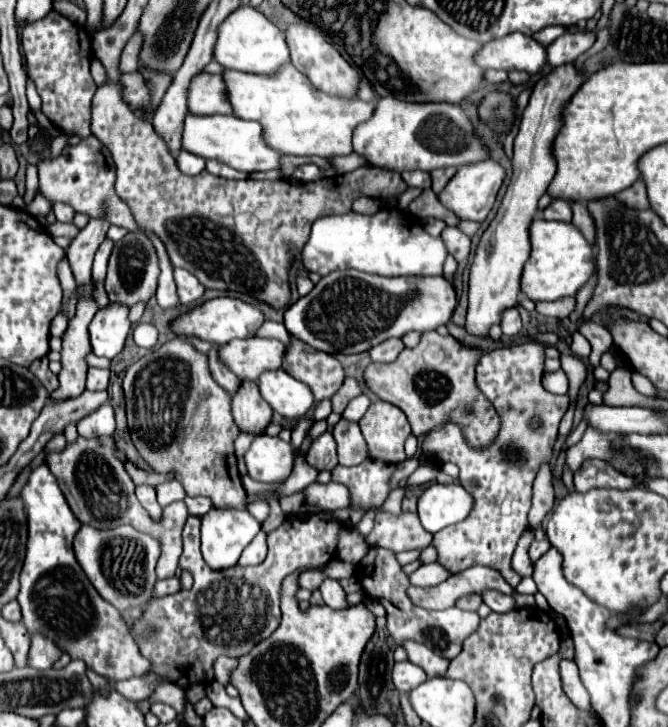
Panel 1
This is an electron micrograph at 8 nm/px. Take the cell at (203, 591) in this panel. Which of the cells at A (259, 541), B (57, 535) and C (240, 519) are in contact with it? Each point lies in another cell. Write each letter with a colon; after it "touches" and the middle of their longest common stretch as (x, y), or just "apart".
A: touches (260, 562)
B: touches (139, 650)
C: touches (202, 554)

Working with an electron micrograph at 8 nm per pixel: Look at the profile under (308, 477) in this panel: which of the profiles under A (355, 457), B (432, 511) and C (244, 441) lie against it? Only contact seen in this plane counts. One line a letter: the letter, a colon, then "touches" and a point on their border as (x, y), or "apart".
A: apart
B: apart
C: apart

